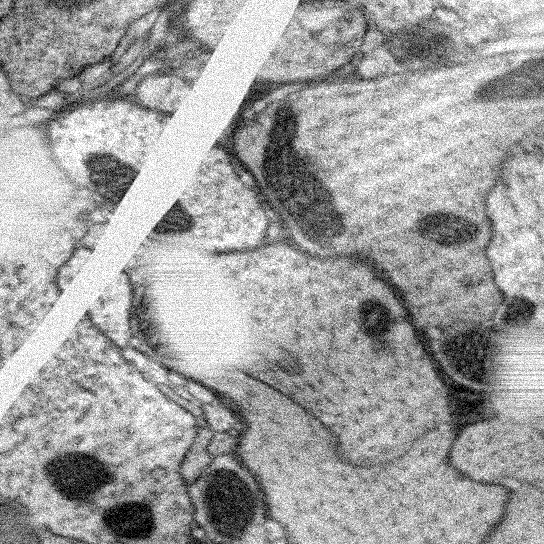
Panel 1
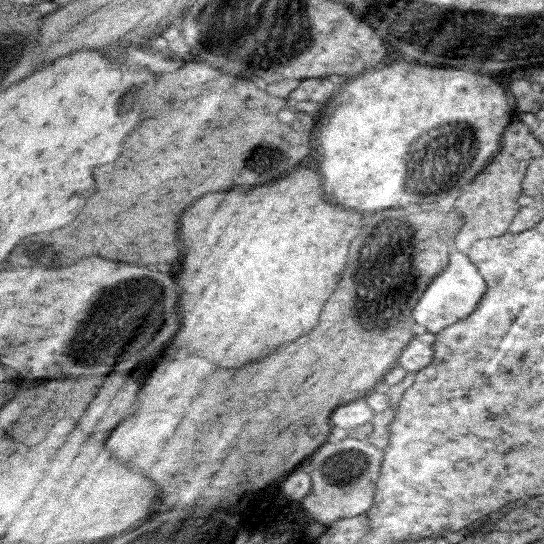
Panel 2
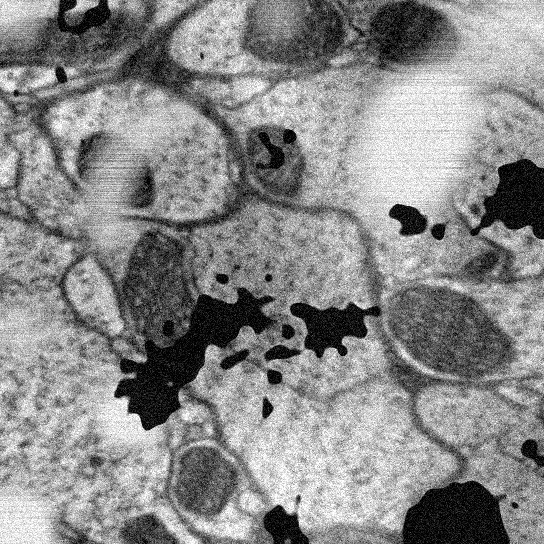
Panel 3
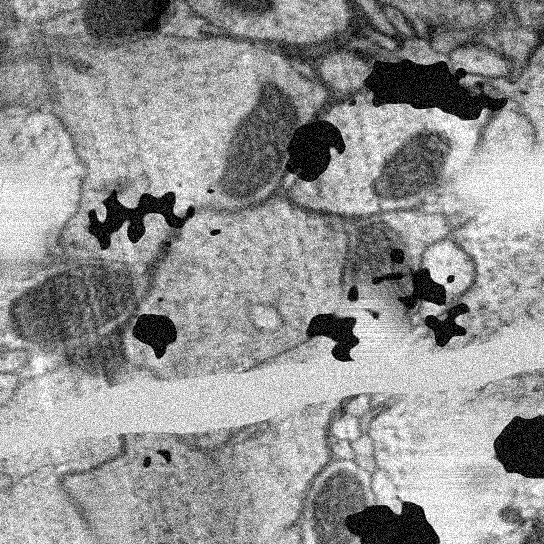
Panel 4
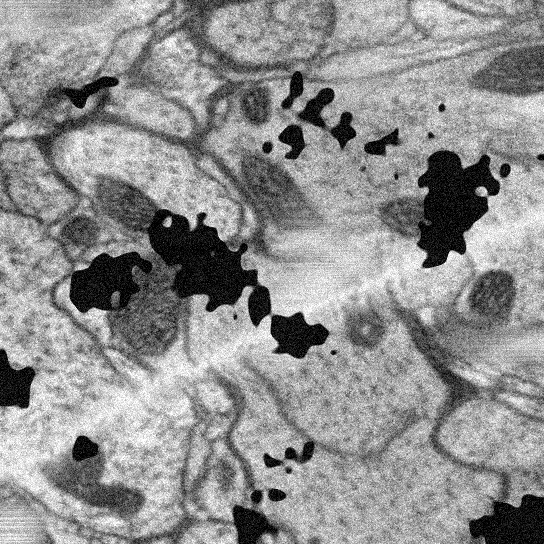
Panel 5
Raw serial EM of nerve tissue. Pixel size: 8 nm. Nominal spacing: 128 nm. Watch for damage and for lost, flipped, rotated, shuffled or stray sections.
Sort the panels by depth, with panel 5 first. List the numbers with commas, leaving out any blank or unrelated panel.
5, 1, 4, 3, 2

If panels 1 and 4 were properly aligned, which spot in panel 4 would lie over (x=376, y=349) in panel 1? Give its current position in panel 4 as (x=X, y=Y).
(x=189, y=298)

